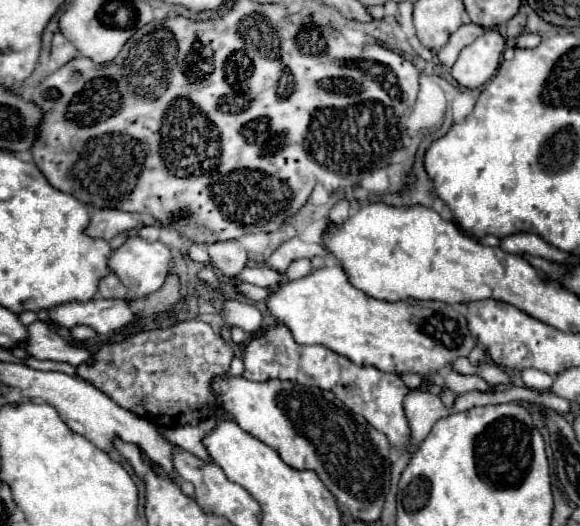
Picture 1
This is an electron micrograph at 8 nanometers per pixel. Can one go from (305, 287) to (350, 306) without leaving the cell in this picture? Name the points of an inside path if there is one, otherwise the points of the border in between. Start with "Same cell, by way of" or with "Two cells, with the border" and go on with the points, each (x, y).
Same cell, by way of (331, 300)

